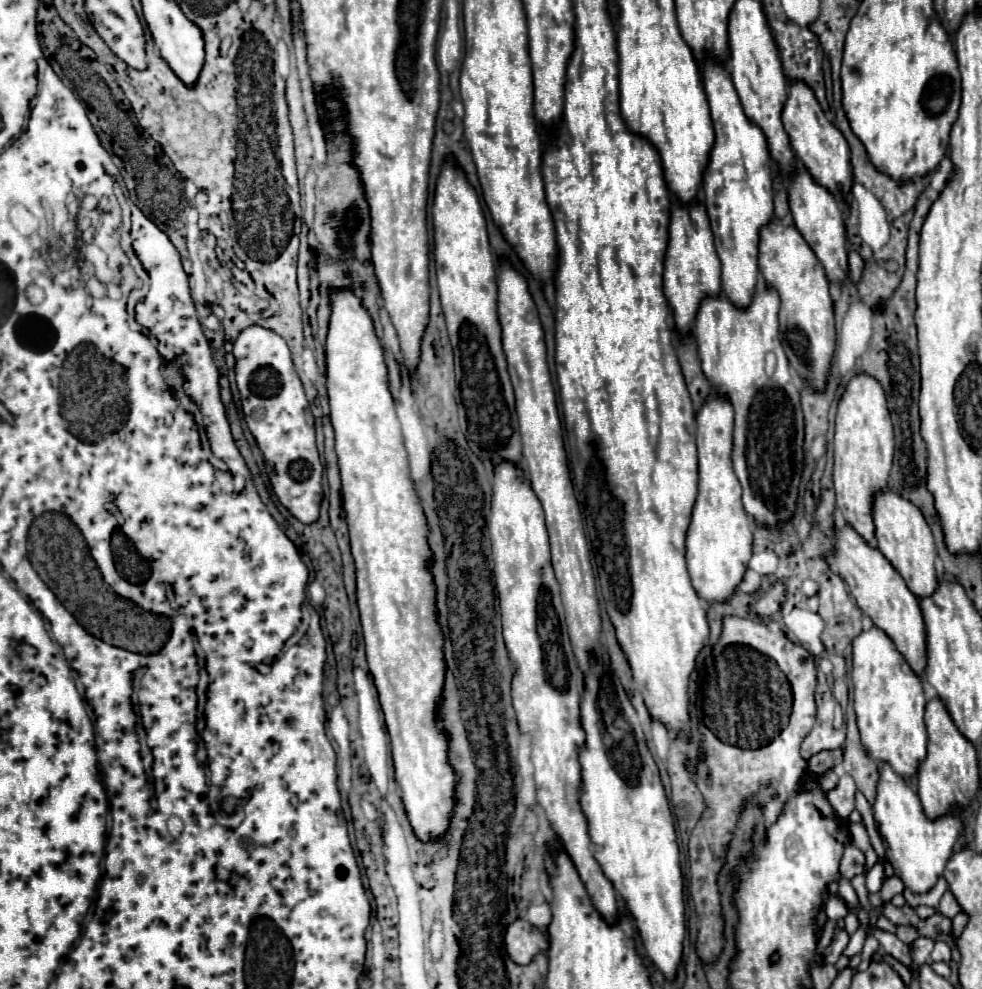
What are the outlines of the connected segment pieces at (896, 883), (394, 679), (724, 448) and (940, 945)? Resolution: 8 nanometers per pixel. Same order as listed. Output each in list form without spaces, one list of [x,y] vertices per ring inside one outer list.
[[[892,876],[892,878],[886,878],[884,880],[884,886],[880,890],[880,896],[882,896],[882,900],[892,900],[892,896],[894,894],[900,894],[902,890],[904,890],[902,880],[898,876]]]
[[[346,288],[332,292],[332,316],[330,316],[330,330],[328,330],[328,342],[326,342],[326,366],[328,366],[328,396],[330,396],[330,418],[332,418],[332,426],[336,432],[336,454],[338,454],[338,464],[340,464],[340,476],[342,476],[342,504],[344,504],[344,512],[346,512],[346,522],[348,522],[348,530],[350,530],[350,546],[352,546],[352,556],[356,562],[356,582],[358,582],[358,608],[360,608],[360,620],[362,620],[362,630],[364,630],[364,640],[366,644],[366,658],[368,658],[368,668],[370,674],[374,678],[378,696],[380,696],[380,704],[382,704],[382,712],[386,718],[386,728],[388,728],[388,736],[390,736],[390,744],[392,744],[392,756],[394,756],[394,768],[396,768],[396,782],[400,786],[402,792],[402,802],[406,806],[406,814],[408,820],[414,828],[414,834],[428,842],[434,840],[434,836],[438,836],[438,832],[446,832],[446,816],[450,816],[450,808],[454,806],[454,784],[456,784],[456,776],[454,770],[450,768],[450,764],[446,764],[446,736],[442,736],[442,728],[438,728],[438,724],[434,724],[434,704],[438,704],[438,692],[442,692],[442,680],[444,680],[444,656],[442,656],[442,634],[436,622],[436,592],[432,586],[432,576],[430,572],[426,572],[426,560],[430,558],[430,552],[426,552],[426,536],[428,536],[428,528],[426,528],[426,518],[422,512],[422,504],[414,492],[412,480],[410,480],[410,470],[408,470],[408,452],[404,446],[404,438],[402,438],[402,430],[400,430],[400,422],[396,416],[396,406],[392,400],[392,394],[388,390],[388,380],[386,380],[386,362],[384,362],[384,352],[382,346],[378,344],[378,338],[374,334],[374,326],[370,320],[370,314],[366,312],[366,308],[362,308],[362,302]]]
[[[714,396],[696,416],[698,446],[698,498],[686,538],[686,564],[696,594],[708,604],[728,602],[748,568],[752,556],[752,528],[742,508],[742,488],[732,468],[734,410],[728,400]]]
[[[936,941],[932,950],[932,960],[934,962],[946,962],[951,960],[951,948],[943,941]]]

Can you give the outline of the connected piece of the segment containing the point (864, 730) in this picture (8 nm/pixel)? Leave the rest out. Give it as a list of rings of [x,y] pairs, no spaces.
[[[878,628],[862,632],[854,638],[854,710],[860,740],[866,756],[886,762],[904,780],[912,780],[926,758],[926,726],[924,726],[924,690],[922,680],[906,664],[892,640]]]

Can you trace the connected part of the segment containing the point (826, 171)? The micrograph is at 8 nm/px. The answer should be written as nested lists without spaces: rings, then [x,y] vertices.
[[[790,84],[790,94],[786,100],[786,108],[782,112],[782,120],[784,120],[784,128],[790,136],[790,144],[798,160],[814,178],[814,182],[824,186],[832,194],[842,192],[840,196],[848,198],[852,190],[852,182],[854,182],[852,164],[850,164],[850,148],[842,132],[826,120],[820,104],[814,100],[814,92],[810,92],[810,88],[802,88],[802,84]]]

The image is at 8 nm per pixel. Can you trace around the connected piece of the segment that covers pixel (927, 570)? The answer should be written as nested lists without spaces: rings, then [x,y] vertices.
[[[886,490],[882,496],[874,498],[874,526],[876,526],[876,548],[882,552],[882,556],[898,570],[898,574],[904,578],[908,590],[916,598],[932,596],[938,588],[938,576],[934,568],[936,560],[936,546],[932,532],[922,516],[922,512],[910,504],[908,500],[902,500],[902,496]]]

